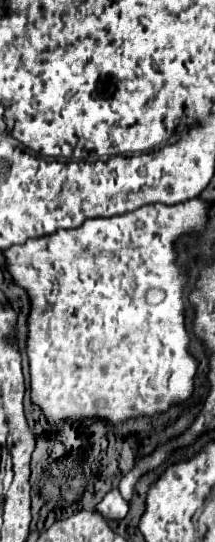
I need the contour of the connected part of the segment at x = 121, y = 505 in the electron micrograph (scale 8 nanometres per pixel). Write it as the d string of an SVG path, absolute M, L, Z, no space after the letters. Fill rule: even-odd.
M111 489L101 499L101 503L97 505L97 511L107 519L123 519L127 515L127 511L129 511L129 505L127 505L127 501L121 497L121 493L117 489Z

